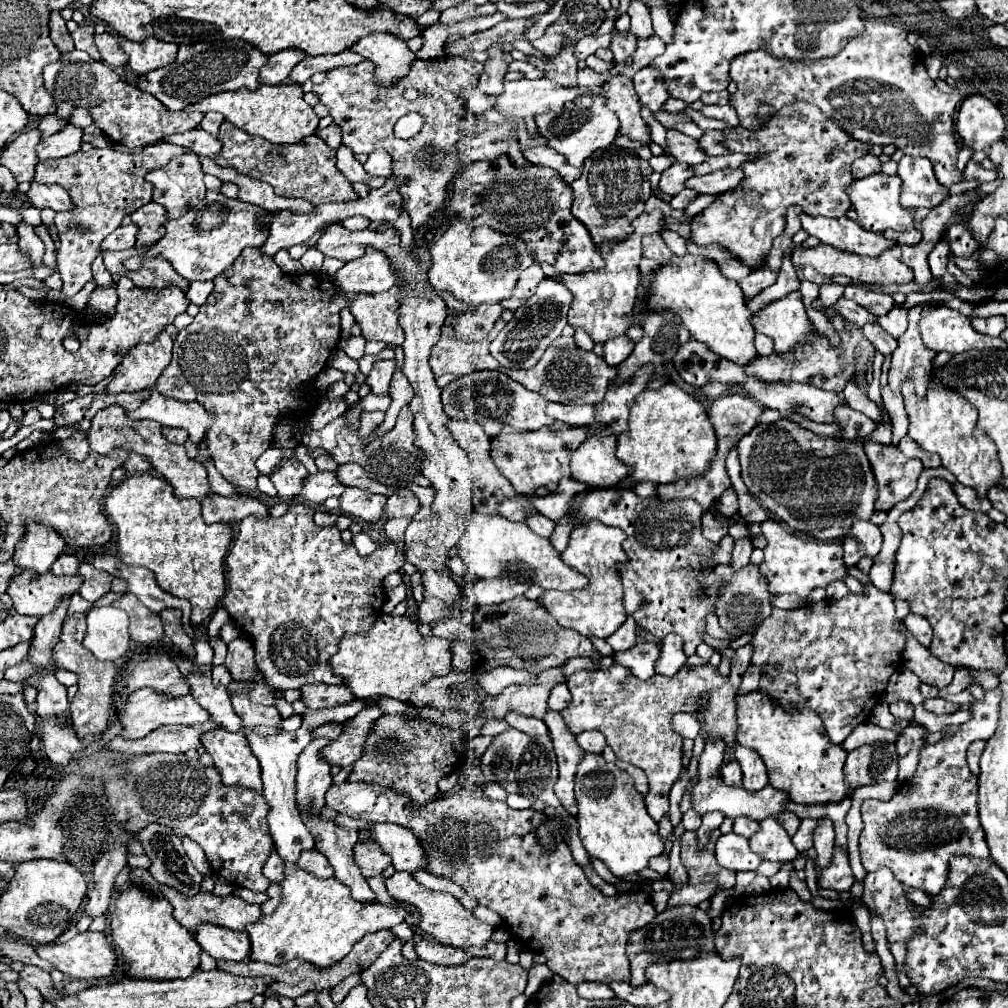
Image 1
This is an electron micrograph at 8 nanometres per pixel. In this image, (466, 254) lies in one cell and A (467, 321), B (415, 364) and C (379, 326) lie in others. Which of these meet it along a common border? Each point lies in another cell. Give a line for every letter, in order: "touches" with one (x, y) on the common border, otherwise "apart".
A: touches (487, 303)
B: touches (428, 270)
C: apart

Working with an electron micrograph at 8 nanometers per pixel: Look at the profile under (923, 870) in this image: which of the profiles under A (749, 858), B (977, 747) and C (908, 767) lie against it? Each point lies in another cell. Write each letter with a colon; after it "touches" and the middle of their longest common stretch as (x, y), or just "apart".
A: apart
B: touches (966, 756)
C: touches (916, 769)

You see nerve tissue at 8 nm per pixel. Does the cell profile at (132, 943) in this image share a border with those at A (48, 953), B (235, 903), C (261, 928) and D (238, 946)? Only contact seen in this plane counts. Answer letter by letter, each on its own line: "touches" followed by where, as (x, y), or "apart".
A: touches (112, 946)
B: touches (169, 904)
C: apart
D: touches (197, 942)

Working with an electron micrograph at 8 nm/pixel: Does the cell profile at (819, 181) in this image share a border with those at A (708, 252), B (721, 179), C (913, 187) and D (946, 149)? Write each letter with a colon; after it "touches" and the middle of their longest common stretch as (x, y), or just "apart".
A: touches (714, 243)
B: touches (737, 185)
C: apart
D: touches (825, 116)

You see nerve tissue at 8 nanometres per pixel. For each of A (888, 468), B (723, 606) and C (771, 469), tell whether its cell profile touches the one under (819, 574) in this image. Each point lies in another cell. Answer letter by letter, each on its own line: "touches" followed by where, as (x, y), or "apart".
A: apart
B: touches (767, 581)
C: touches (802, 533)

